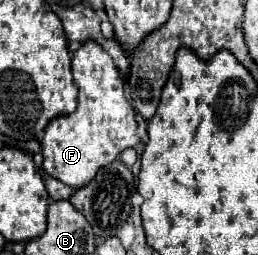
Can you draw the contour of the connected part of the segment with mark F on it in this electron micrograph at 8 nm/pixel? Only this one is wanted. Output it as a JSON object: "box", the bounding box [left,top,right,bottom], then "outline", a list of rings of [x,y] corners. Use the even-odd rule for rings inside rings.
{"box":[41,40,139,188],"outline":[[[87,40],[81,44],[71,58],[73,80],[79,88],[77,110],[67,116],[55,116],[45,128],[45,136],[41,140],[43,152],[43,170],[69,184],[71,188],[85,186],[101,166],[113,162],[121,150],[135,148],[139,144],[137,136],[137,120],[131,102],[125,98],[123,78],[107,54],[107,50],[95,40]]]}

